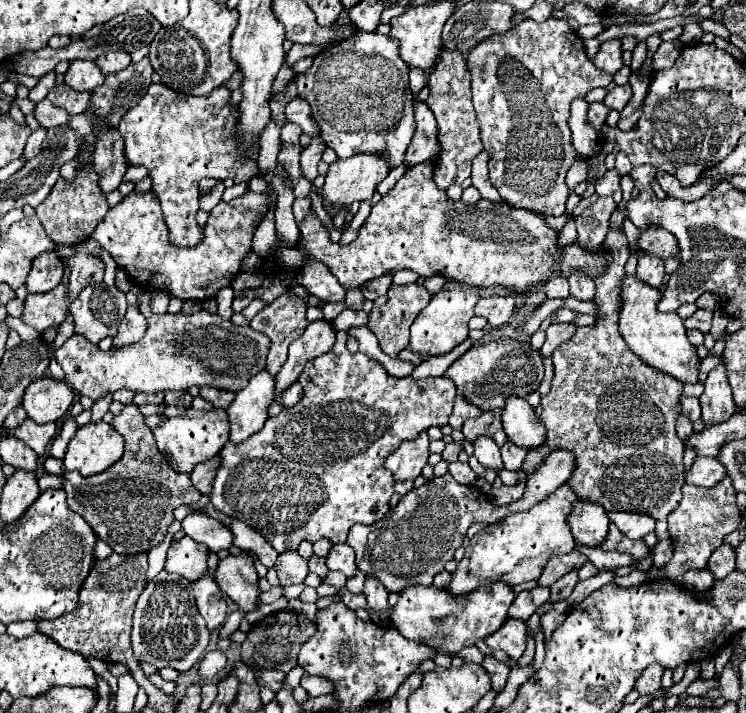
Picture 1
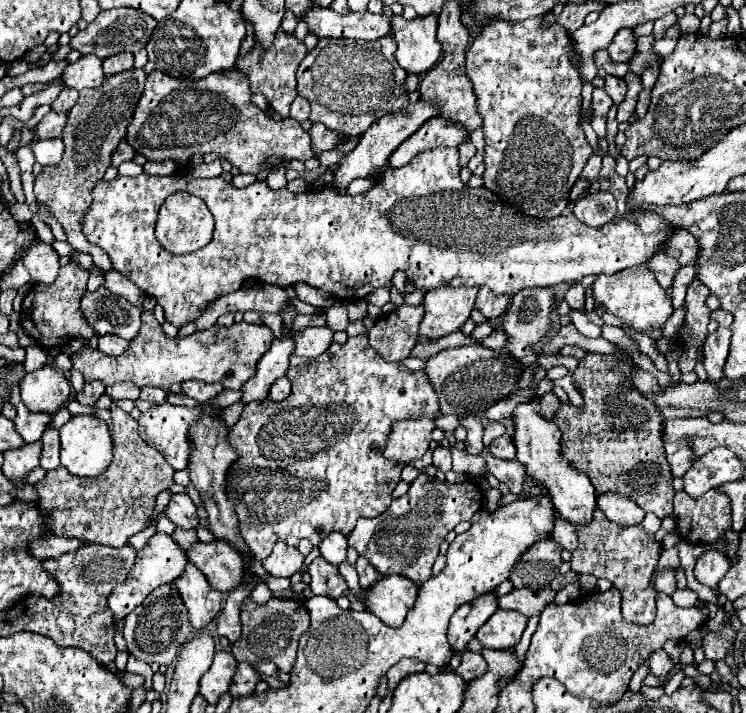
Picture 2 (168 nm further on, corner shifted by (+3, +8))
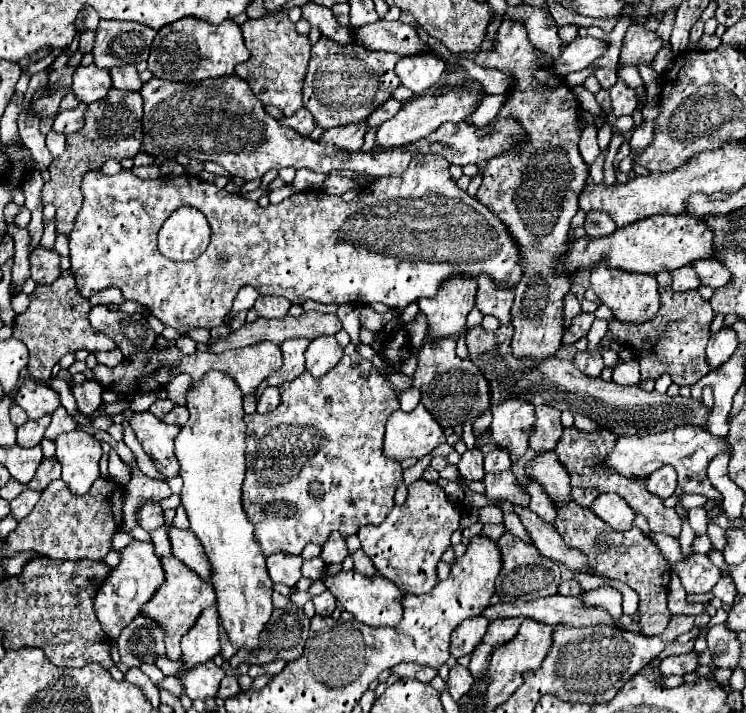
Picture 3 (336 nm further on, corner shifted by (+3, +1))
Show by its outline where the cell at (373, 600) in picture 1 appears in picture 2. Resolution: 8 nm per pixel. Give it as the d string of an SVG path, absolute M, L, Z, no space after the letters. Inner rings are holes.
M359 556L357 562L355 562L355 568L357 568L357 574L359 574L359 584L363 588L369 588L371 584L375 584L379 580L379 572L367 562L365 556Z

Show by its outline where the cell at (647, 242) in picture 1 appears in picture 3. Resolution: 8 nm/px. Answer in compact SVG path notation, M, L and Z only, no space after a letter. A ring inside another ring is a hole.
M697 259L697 261L693 261L691 267L699 275L701 283L705 283L713 289L717 289L729 281L729 271L721 263L717 263L717 259Z

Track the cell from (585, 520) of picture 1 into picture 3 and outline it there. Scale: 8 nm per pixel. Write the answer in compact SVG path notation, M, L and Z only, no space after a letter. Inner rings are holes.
M543 451L535 455L527 463L525 473L533 483L539 483L543 487L543 491L553 499L557 507L573 501L571 499L571 475L567 475L569 471L565 469L563 463L559 463L559 457L555 451Z

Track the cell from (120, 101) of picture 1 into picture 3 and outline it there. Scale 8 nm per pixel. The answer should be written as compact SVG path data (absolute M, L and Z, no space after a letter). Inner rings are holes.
M111 87L107 97L95 103L89 103L85 109L85 125L73 135L67 135L67 147L61 157L57 157L49 165L51 179L41 189L43 203L53 203L57 207L57 235L69 235L73 231L75 215L81 209L83 193L81 183L83 175L89 171L99 171L105 161L109 159L125 159L135 157L141 151L141 139L143 139L143 99L137 91L121 91Z

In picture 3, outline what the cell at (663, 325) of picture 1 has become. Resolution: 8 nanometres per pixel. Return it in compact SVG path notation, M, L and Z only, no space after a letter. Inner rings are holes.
M595 267L595 271L591 271L591 289L601 299L601 303L613 311L615 319L623 323L651 321L661 307L655 275L627 275L627 271L609 271L609 267Z

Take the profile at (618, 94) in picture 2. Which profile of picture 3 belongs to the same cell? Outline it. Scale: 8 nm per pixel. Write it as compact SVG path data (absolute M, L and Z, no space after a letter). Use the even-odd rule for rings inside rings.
M617 81L613 87L609 87L609 95L611 95L611 103L613 103L613 115L621 117L621 115L631 115L637 107L637 97L635 91L629 89L623 81Z

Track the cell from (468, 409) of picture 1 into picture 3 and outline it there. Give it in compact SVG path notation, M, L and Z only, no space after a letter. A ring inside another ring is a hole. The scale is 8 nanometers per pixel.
M479 447L467 449L461 455L461 461L457 463L457 469L465 479L479 481L485 475L485 471L483 471L483 451Z

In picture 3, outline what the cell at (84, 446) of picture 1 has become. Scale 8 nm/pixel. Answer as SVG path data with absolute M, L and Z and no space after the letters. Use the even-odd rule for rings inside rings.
M75 429L61 433L55 439L55 445L55 457L63 465L63 481L75 495L87 493L99 477L99 459L103 455L99 441L93 435Z

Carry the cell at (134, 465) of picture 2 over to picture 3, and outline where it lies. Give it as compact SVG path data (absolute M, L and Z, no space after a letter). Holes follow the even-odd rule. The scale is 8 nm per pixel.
M99 477L93 487L85 493L85 495L73 495L67 487L67 483L63 483L61 479L51 481L43 491L41 491L41 499L37 501L35 509L19 521L17 529L11 531L5 539L7 547L3 547L3 557L11 557L17 551L37 551L45 557L51 559L93 559L93 561L101 561L105 559L105 555L111 551L111 539L117 531L117 527L121 525L121 517L123 517L123 497L125 497L125 489L123 485L119 485L115 479L111 477Z

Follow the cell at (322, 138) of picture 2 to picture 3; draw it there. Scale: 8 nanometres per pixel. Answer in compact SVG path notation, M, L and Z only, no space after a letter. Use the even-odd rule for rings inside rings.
M357 123L357 125L347 125L347 127L335 127L327 129L321 135L321 143L333 145L341 151L359 151L363 145L363 135L367 131L367 123Z

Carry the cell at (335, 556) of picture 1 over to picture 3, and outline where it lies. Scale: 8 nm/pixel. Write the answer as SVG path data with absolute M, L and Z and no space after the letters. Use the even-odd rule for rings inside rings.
M335 531L331 533L329 541L323 545L323 551L321 551L321 559L325 563L341 563L345 557L347 557L347 545L345 545L345 539Z

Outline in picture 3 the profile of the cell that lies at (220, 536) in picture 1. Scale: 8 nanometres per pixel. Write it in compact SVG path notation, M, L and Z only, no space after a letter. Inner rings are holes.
M145 503L139 511L139 525L143 525L143 529L147 531L155 531L159 527L163 527L165 523L165 515L163 515L163 509L159 505L151 505L151 503Z

